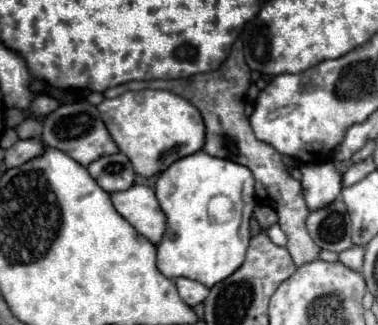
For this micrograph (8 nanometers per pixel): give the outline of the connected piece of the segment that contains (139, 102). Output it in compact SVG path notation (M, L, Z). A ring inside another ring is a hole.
M127 91L115 99L103 99L97 109L121 153L129 157L135 173L143 177L165 171L171 163L201 151L205 145L205 125L199 109L171 91Z

